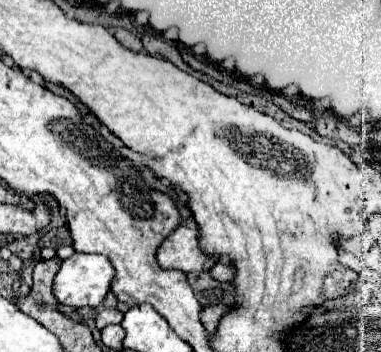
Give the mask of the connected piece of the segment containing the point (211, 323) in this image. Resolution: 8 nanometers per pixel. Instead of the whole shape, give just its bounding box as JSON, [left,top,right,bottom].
[201,304,231,336]

